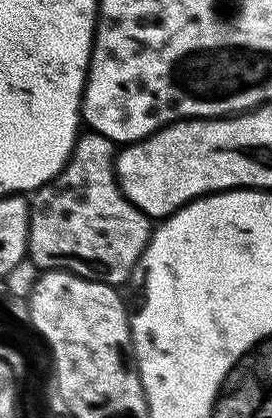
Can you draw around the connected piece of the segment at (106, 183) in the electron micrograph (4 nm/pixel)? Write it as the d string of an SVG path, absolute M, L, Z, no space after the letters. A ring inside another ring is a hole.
M85 130L78 135L77 143L69 156L69 163L54 180L36 189L29 200L28 259L34 260L41 270L70 272L85 280L121 286L130 279L133 267L145 253L151 235L151 220L123 195L117 184L115 145L103 134Z

